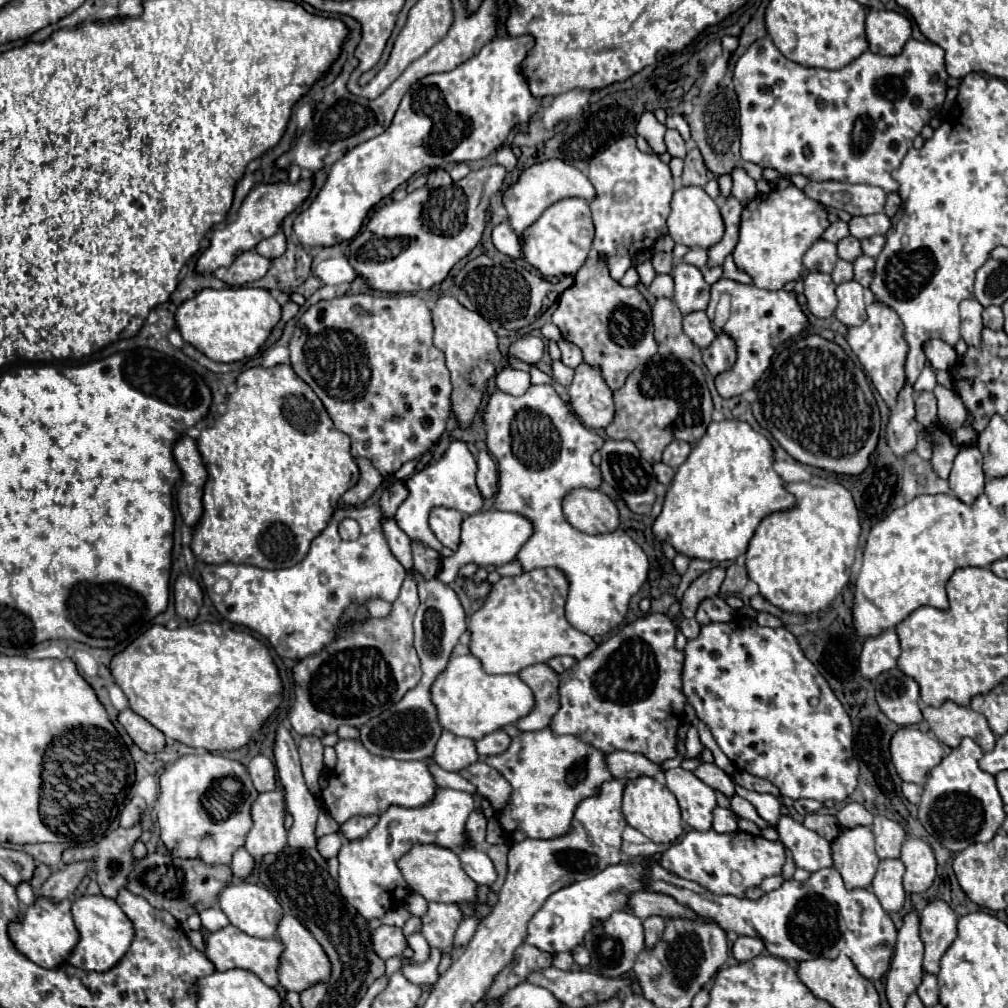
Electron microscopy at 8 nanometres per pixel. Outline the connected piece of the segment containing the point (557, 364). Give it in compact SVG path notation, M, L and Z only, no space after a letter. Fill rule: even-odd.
M553 361L553 363L551 363L551 373L553 373L553 379L555 379L557 383L561 383L563 387L569 387L569 385L571 385L573 369L567 367L563 361Z

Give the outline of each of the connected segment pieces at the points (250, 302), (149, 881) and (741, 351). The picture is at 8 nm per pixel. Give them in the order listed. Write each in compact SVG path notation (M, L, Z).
M225 287L219 291L203 289L193 299L181 303L175 313L177 329L183 339L219 363L233 363L253 357L267 341L279 319L281 305L269 291L253 287Z
M149 853L143 859L135 859L133 873L129 875L127 889L135 895L145 897L155 909L169 911L177 921L185 921L193 913L217 907L221 889L233 881L231 869L227 865L207 867L199 859L179 859L171 855Z
M721 277L717 283L711 285L711 301L707 307L707 317L711 321L713 321L715 307L717 307L721 293L731 295L731 317L725 323L725 327L721 329L721 333L727 333L737 343L737 363L723 375L715 377L715 387L721 397L737 397L737 395L753 389L753 385L761 379L765 369L771 365L771 357L773 357L775 349L781 343L799 335L807 327L809 321L807 321L807 315L801 311L799 303L795 299L795 293L783 291L783 289L767 291L767 289L759 289L751 283L743 285L743 283L725 279L725 277Z

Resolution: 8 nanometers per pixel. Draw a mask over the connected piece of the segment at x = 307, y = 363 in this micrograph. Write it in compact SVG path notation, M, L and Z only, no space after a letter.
M343 295L335 297L331 301L319 301L317 305L309 307L303 317L299 319L289 353L291 353L291 365L293 371L317 393L317 397L323 401L327 413L331 415L335 427L351 437L351 453L353 457L365 457L369 459L383 475L393 475L403 463L421 457L429 447L437 443L441 433L445 431L447 419L451 415L451 381L449 371L443 363L443 353L433 345L433 323L431 323L431 311L427 303L417 295L393 295L393 297L375 297L375 295Z

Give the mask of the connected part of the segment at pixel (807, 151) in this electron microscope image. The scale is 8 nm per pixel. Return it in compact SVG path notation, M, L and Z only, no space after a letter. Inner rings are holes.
M769 37L755 41L745 55L737 61L735 73L733 73L733 83L735 83L735 93L739 99L739 125L741 125L741 159L759 165L761 169L775 169L781 175L795 175L801 173L805 177L809 177L811 181L841 181L841 183L867 183L867 185L877 185L881 187L885 193L895 193L899 189L899 183L891 177L891 171L899 167L899 163L903 161L905 153L913 147L913 139L921 133L921 129L925 127L925 123L931 121L931 109L933 107L941 107L947 95L947 71L945 71L945 51L931 43L931 41L917 41L917 39L909 39L903 47L901 55L895 57L885 57L885 55L875 55L871 51L865 51L859 59L855 59L853 63L849 63L847 67L839 69L839 71L827 71L827 69L809 69L803 67L799 63L789 61L775 45Z

